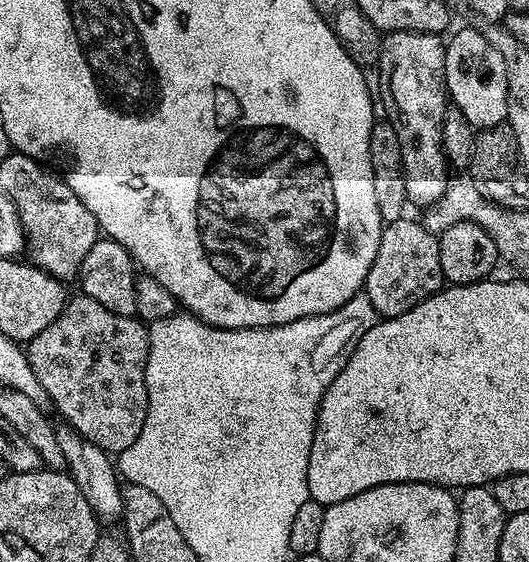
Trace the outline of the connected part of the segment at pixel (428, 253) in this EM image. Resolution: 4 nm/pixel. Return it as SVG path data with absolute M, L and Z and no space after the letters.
M406 215L398 221L389 222L380 235L380 247L376 251L376 259L368 271L364 286L365 295L379 318L404 315L438 292L443 285L438 237L428 232L421 220L409 221L409 216Z

